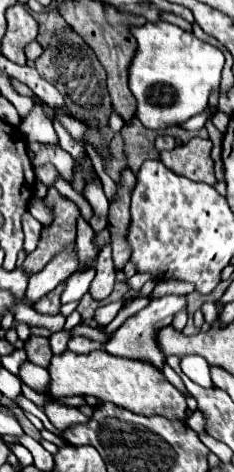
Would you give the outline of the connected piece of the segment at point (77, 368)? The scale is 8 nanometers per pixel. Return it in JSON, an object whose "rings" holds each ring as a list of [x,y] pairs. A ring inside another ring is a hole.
{"rings":[[[103,349],[91,351],[87,355],[65,351],[51,359],[47,371],[51,375],[51,383],[49,383],[51,397],[93,395],[101,401],[111,401],[137,415],[147,415],[147,417],[161,415],[165,419],[183,419],[183,421],[187,419],[185,395],[175,385],[171,385],[155,365],[147,361],[115,357]]]}

